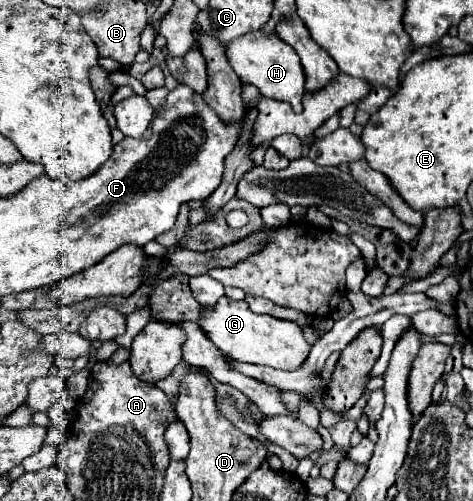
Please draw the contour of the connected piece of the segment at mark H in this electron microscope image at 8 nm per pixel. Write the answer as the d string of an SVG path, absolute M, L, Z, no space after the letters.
M253 31L241 39L235 39L227 51L227 59L233 65L239 79L255 85L263 97L285 101L293 107L295 113L303 111L303 95L305 95L305 73L299 61L299 55L281 41L277 35L265 35L261 31Z

